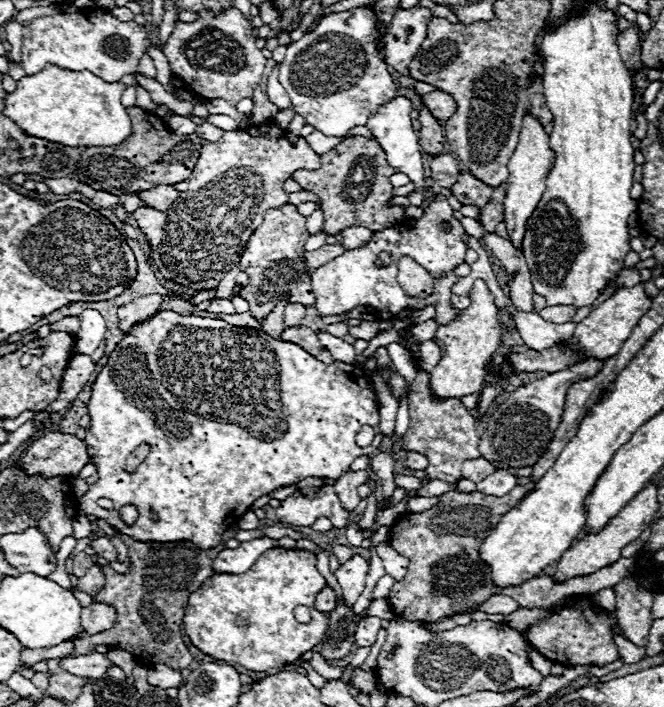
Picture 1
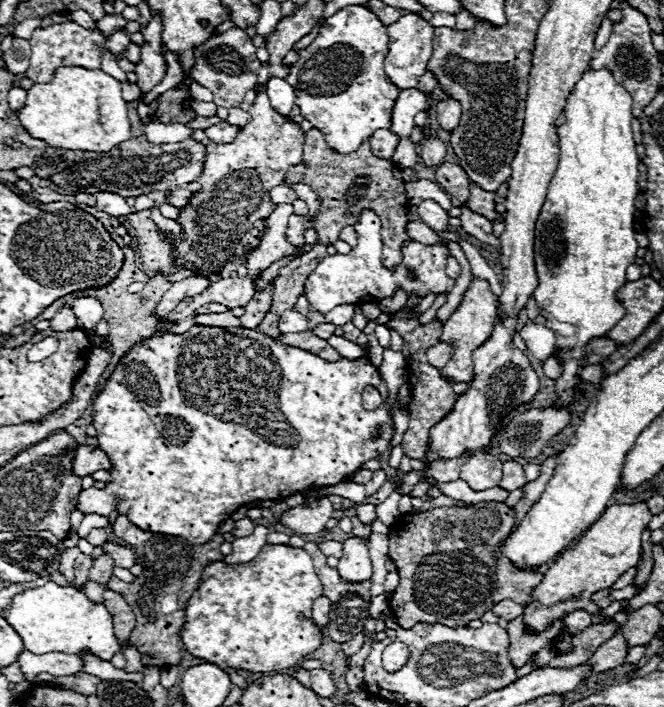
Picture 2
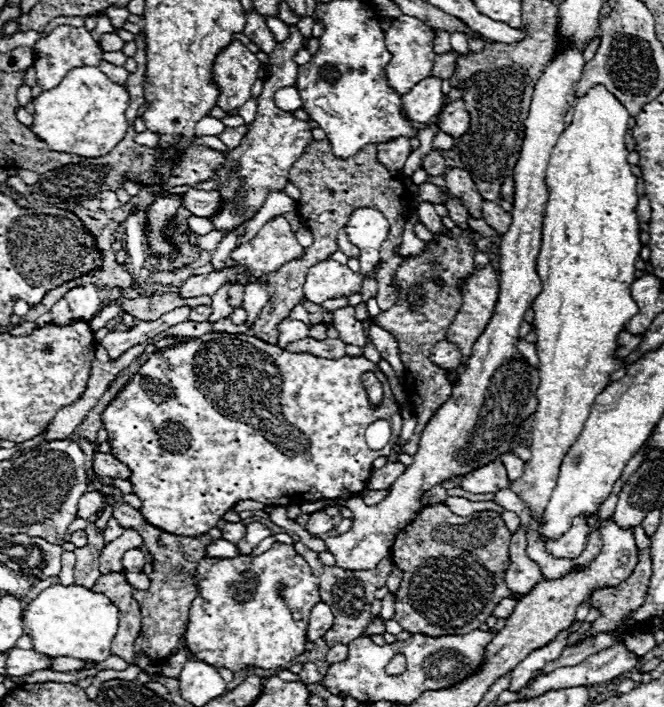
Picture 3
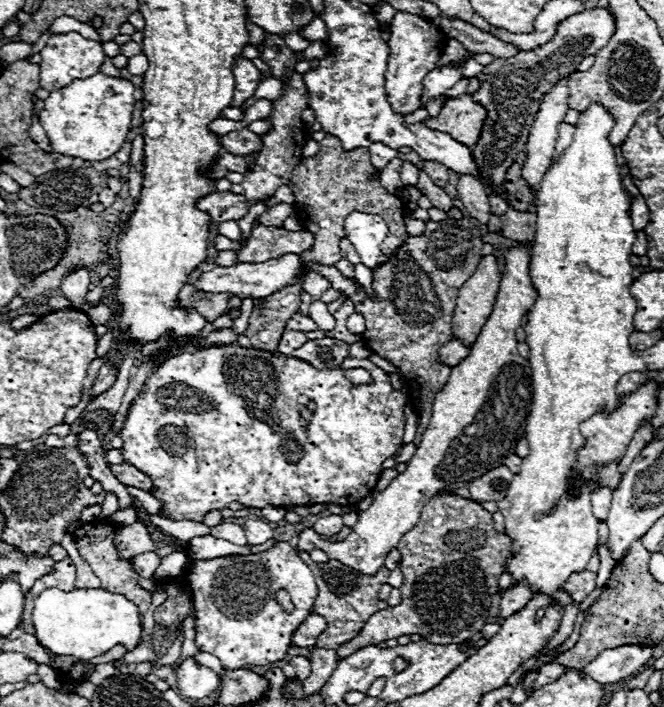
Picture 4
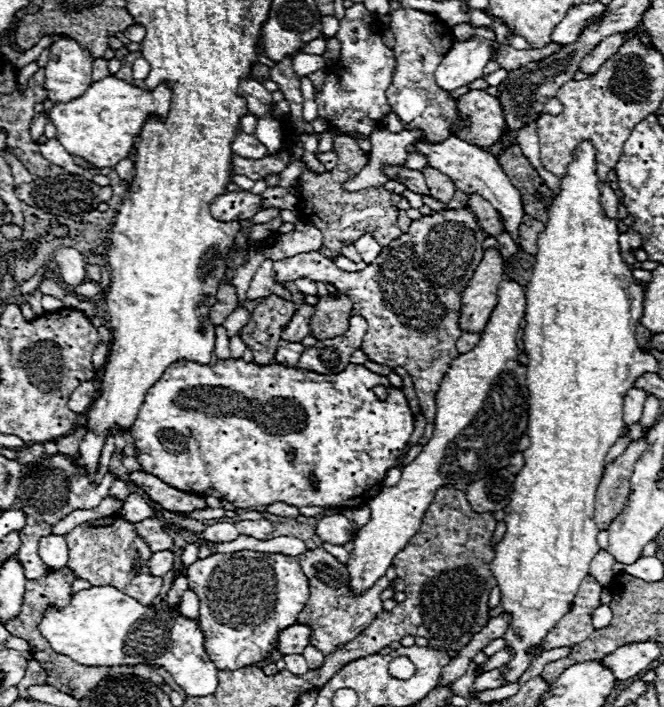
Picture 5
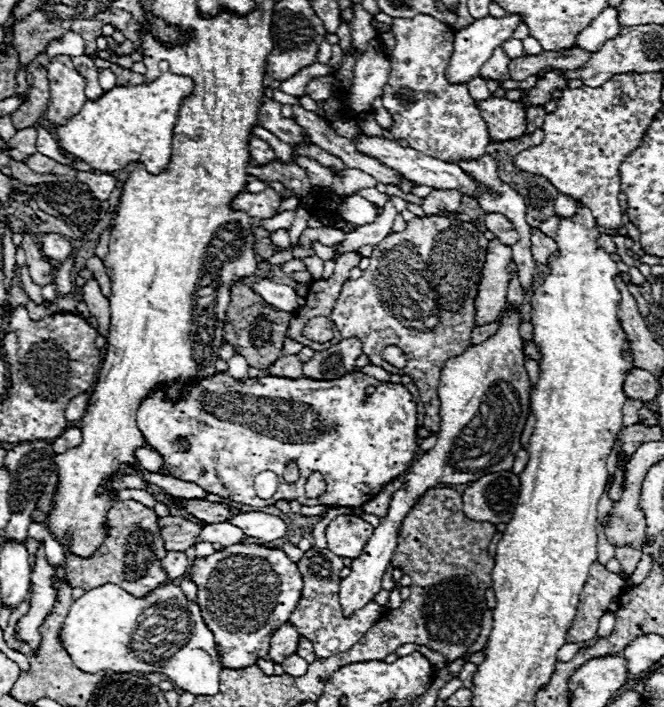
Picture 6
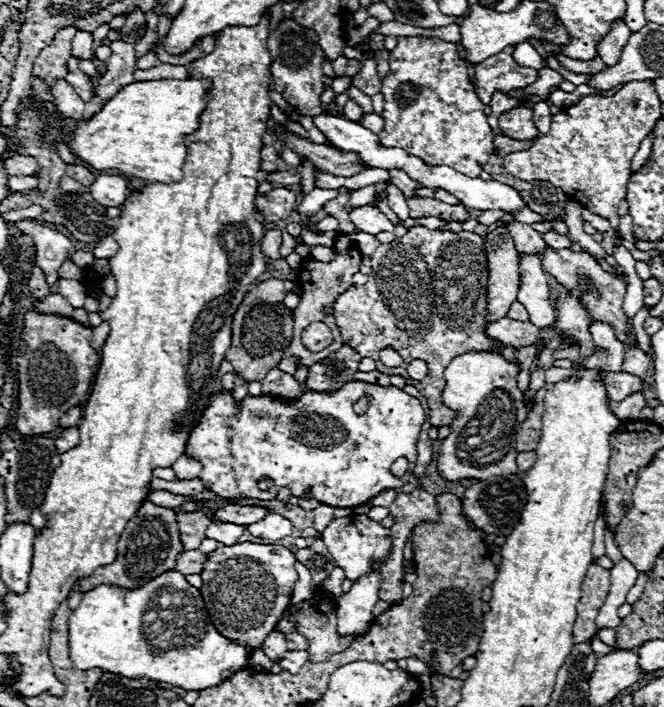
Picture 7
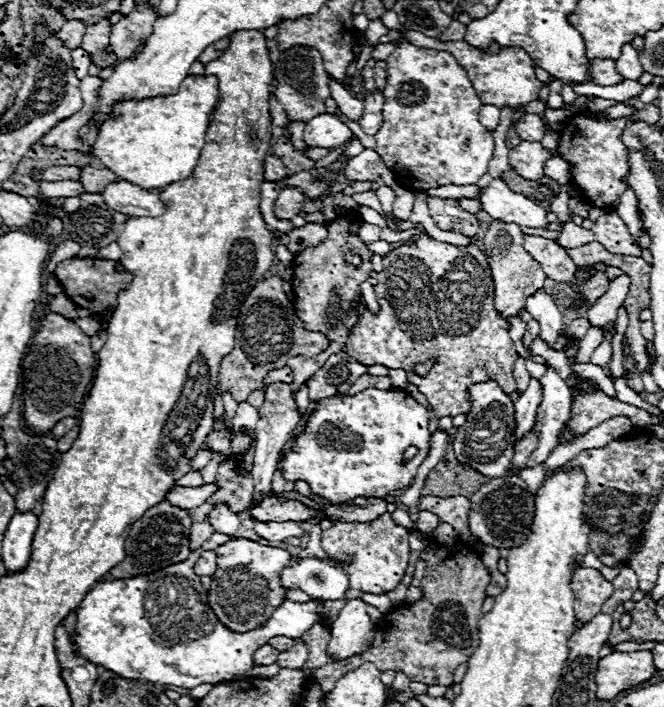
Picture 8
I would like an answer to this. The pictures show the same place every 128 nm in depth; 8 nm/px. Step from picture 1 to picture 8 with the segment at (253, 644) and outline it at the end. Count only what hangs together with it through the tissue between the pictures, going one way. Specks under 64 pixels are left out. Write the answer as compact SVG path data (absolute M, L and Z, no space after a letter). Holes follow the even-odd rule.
M246 538L230 540L214 548L214 552L218 558L218 570L212 576L208 604L216 612L218 620L234 632L248 632L262 626L286 598L280 586L280 572L290 564L292 556L282 548L262 546Z

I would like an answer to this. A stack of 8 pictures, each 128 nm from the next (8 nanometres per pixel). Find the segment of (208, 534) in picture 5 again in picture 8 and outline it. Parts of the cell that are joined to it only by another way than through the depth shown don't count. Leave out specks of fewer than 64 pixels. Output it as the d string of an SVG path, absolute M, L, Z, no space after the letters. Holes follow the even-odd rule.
M216 504L214 510L208 514L208 522L212 524L214 532L222 532L222 534L236 534L240 526L238 514L232 512L226 504Z

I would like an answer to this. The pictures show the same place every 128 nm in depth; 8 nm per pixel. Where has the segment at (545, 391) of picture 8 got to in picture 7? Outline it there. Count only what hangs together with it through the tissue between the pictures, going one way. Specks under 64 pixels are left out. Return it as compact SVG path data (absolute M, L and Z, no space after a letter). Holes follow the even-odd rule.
M520 452L520 454L516 456L518 470L520 470L520 472L526 472L526 470L530 470L530 468L536 464L536 460L538 460L536 452Z

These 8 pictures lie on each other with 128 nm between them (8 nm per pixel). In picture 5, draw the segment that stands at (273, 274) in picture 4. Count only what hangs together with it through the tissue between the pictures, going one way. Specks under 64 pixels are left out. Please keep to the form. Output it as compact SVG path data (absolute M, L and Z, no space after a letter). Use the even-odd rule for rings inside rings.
M442 210L434 212L432 216L422 216L412 220L410 230L404 232L400 238L392 240L388 248L382 248L380 256L372 264L368 264L360 272L344 272L334 266L334 262L320 252L308 252L292 258L284 258L274 262L274 272L278 282L296 280L296 278L310 278L316 282L330 282L334 288L352 300L352 316L364 316L368 330L366 340L362 342L362 352L378 364L384 366L402 366L414 378L414 386L418 390L418 400L422 406L422 414L426 418L426 432L418 444L426 444L434 432L434 414L436 414L436 390L442 382L444 372L448 370L450 360L458 356L456 340L462 336L462 328L458 324L460 310L462 310L462 292L466 290L470 278L474 276L476 266L484 256L482 242L486 240L484 230L480 228L478 220L472 212L460 210Z

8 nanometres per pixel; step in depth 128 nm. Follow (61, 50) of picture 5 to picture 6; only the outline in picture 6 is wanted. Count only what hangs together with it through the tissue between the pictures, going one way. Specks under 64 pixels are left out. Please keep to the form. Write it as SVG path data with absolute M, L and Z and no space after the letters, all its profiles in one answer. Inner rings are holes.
M54 56L48 66L50 102L46 118L54 126L62 126L86 104L84 78L74 70L70 56Z

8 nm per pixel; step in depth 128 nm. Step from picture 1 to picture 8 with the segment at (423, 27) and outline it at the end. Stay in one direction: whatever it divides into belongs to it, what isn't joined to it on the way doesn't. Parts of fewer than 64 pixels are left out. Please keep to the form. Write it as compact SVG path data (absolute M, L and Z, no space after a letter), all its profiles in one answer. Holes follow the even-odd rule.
M410 42L398 46L388 58L388 72L400 72L398 82L390 82L390 74L384 88L384 122L382 128L376 132L376 152L380 152L380 158L388 168L392 168L396 182L408 190L414 192L426 192L430 188L440 186L466 186L476 184L482 174L488 172L488 162L492 158L494 140L492 134L480 124L478 112L482 108L482 102L472 88L472 82L462 66L458 66L456 58L448 52L428 50L428 48L416 48Z

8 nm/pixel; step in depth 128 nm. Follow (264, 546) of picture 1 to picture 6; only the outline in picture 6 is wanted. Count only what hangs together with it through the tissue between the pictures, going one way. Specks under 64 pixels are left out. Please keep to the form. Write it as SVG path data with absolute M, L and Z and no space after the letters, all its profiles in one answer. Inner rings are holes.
M246 512L246 514L238 514L232 518L238 528L242 528L242 532L246 536L252 538L260 538L264 542L272 542L278 540L282 536L286 536L288 526L282 518L266 514L266 512Z

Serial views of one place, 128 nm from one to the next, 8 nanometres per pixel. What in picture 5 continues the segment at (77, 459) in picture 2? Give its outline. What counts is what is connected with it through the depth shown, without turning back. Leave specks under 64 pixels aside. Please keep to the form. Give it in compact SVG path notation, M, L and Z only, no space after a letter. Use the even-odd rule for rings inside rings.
M132 472L130 480L140 486L154 502L158 502L162 508L170 510L170 512L180 512L180 514L188 514L194 510L204 510L208 508L206 500L182 490L176 490L168 484L164 484L162 480L158 480L152 474L146 472Z

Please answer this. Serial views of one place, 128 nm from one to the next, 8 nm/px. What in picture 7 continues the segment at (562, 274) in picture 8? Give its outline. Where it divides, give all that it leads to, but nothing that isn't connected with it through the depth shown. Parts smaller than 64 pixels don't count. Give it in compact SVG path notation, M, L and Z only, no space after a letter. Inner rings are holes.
M514 222L514 224L508 224L508 228L510 228L512 238L516 240L516 248L520 248L520 252L530 252L530 254L540 256L540 252L544 252L544 248L548 248L544 238L532 226Z

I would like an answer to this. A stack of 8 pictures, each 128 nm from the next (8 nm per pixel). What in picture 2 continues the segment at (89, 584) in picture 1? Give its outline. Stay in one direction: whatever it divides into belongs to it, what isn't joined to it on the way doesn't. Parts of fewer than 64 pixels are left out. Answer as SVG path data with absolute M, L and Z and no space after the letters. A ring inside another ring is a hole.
M102 554L94 560L92 570L90 570L90 580L96 580L100 584L106 584L112 578L112 570L114 570L114 560L108 554Z

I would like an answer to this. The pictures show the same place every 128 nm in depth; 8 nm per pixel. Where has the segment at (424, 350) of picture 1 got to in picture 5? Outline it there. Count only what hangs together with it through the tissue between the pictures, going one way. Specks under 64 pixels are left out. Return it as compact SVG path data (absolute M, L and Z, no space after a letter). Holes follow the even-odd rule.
M464 332L462 336L460 336L460 340L456 342L456 350L460 352L460 354L464 354L464 352L468 352L468 350L472 350L478 342L480 342L480 332L478 334L472 334L472 332Z

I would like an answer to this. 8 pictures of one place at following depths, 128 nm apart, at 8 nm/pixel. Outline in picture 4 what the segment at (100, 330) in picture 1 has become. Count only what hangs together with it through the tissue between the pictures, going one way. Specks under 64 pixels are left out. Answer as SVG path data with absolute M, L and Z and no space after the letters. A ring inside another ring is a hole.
M78 268L68 276L64 276L60 286L64 298L68 298L72 302L72 308L78 308L78 310L84 302L84 296L88 294L88 288L90 288L90 272L86 268Z

